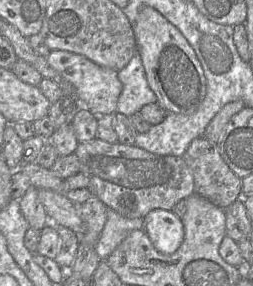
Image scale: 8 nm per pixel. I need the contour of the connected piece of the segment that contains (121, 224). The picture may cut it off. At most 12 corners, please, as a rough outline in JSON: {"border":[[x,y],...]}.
{"border":[[108,208],[95,245],[105,261],[142,218],[126,218]]}

